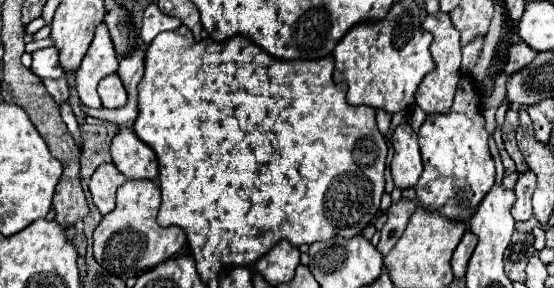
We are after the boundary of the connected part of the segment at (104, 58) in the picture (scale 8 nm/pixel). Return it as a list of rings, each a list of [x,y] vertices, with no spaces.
[[[99,24],[99,28],[95,30],[93,44],[89,46],[79,70],[75,72],[77,76],[75,90],[87,108],[101,108],[97,84],[105,76],[117,72],[117,64],[119,60],[115,56],[115,48],[113,48],[109,30],[105,28],[105,24]]]

